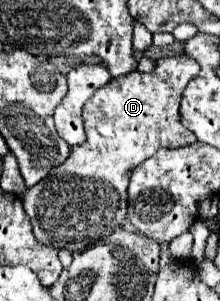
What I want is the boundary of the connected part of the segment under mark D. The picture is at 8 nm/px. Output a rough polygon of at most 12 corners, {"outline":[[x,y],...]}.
{"outline":[[156,60],[84,104],[86,142],[22,194],[40,244],[80,252],[124,224],[130,170],[196,142],[198,64]]}

